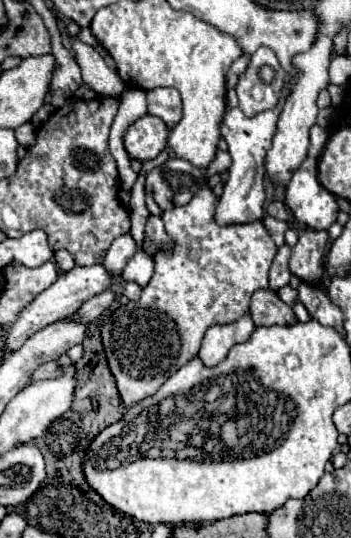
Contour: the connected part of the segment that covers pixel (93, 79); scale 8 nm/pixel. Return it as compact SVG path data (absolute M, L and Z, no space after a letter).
M74 39L72 51L76 63L82 69L82 79L90 89L94 89L100 97L120 97L126 85L114 69L106 67L104 59L94 51L94 47L86 45L80 39Z

